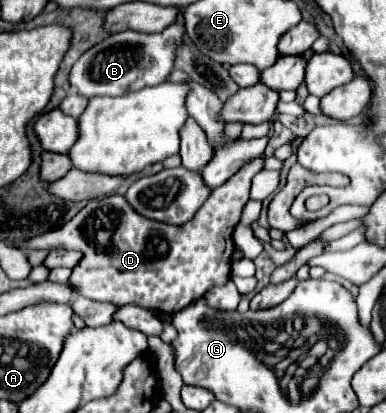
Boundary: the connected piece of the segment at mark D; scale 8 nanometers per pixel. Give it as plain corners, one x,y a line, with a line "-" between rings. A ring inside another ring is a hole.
263,157
257,161
249,161
249,165
241,167
225,185
211,191
209,199
203,203
203,207
193,215
191,221
187,221
181,227
167,225
149,217
139,215
123,195
107,195
89,201
69,223
65,223
61,229
55,229
53,233
37,235
29,241
25,241
23,249
77,249
83,253
81,261
73,267
69,283
75,287
79,295
95,299
95,301
109,301
115,305
139,305
145,309
161,311
161,313
175,313
177,309
185,309
187,305
201,299
209,289
223,287
229,281
231,273
231,255
235,249
233,243
233,229
239,221
241,209
249,199
249,187
253,175
257,175
263,169

